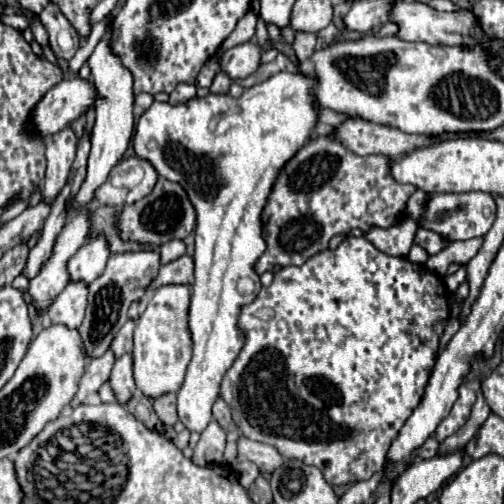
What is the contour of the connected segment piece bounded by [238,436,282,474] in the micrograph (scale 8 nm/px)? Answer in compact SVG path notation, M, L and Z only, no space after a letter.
M244 436L238 438L238 454L246 456L250 462L254 462L262 472L272 472L282 464L282 456L278 454L276 448L260 442L246 440Z

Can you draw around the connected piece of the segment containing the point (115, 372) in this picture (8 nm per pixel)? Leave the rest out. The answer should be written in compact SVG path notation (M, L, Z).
M124 354L116 360L110 374L110 386L120 404L126 404L136 394L136 384L132 378L132 356Z

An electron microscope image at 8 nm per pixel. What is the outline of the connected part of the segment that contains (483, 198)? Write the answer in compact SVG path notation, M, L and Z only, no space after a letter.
M462 192L462 194L426 194L426 208L420 218L420 228L432 230L444 240L470 240L484 236L496 218L494 198L486 192Z

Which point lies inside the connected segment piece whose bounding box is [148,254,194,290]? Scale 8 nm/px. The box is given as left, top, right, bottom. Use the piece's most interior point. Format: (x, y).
(180, 271)

